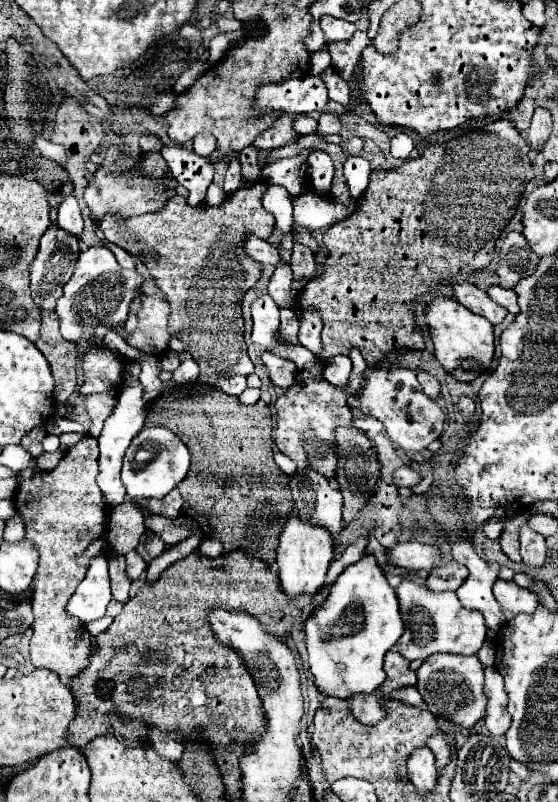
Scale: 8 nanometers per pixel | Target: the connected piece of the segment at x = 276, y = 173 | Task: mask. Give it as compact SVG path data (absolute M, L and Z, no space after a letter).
M307 148L301 154L293 156L293 158L279 158L279 160L271 160L261 168L259 180L267 186L279 184L283 188L289 190L291 196L299 196L303 194L303 186L305 186L305 172L307 172L307 158L315 148Z

